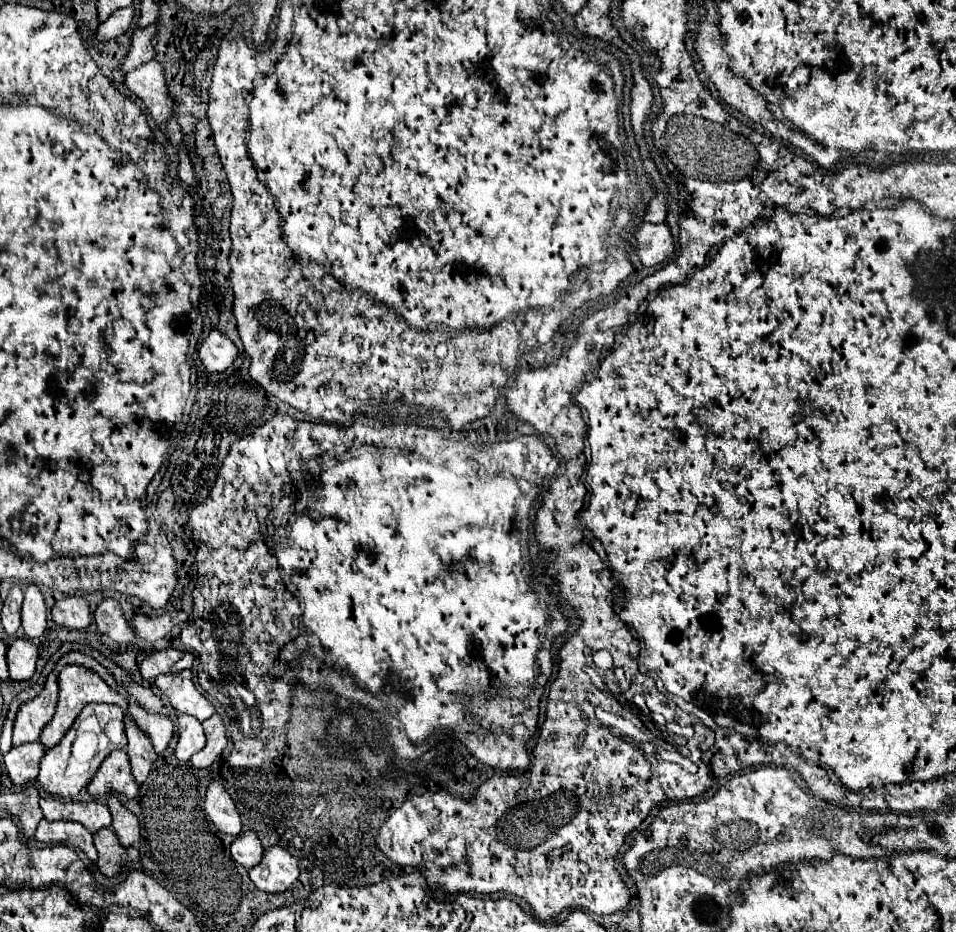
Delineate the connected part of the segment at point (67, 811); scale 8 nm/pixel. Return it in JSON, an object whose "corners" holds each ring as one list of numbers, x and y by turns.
{"corners":[[40,799,40,807,44,811,44,817,50,821,76,821,82,823,90,833,96,833,102,827,108,827,112,823,112,815,108,805,100,801,60,801,60,799]]}

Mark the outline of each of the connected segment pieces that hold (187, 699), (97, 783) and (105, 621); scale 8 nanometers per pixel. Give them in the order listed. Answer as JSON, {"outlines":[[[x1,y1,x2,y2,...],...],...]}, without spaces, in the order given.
{"outlines":[[[190,669,178,673,162,673,158,679,154,679,154,683,162,693,166,693,170,705,180,713,194,715,198,721,206,721,216,713,214,705,196,689]],[[118,749,104,759,98,775,94,775,94,779,90,781,88,791,94,797,104,797,108,793,124,793,132,799,138,795,138,783,132,775,130,759,124,749]],[[104,597,102,603,94,611,94,621,100,633,106,633,116,643,132,643,134,631,132,625,126,621,120,603,112,597]]]}

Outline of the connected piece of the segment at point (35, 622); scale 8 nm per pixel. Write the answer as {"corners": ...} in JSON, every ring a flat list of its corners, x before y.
{"corners":[[30,583,24,591,22,629,24,629,28,639,40,637,46,629,46,605,44,605,40,589,34,583]]}

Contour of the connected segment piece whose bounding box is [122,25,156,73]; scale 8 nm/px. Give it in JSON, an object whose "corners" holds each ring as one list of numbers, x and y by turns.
{"corners":[[156,25,134,31,130,55,126,57,126,61,122,65,124,73,130,73,130,71,138,69,140,65,144,65,144,63,148,63,156,57,156,51,154,51,154,45,152,45,154,37,156,37]]}

